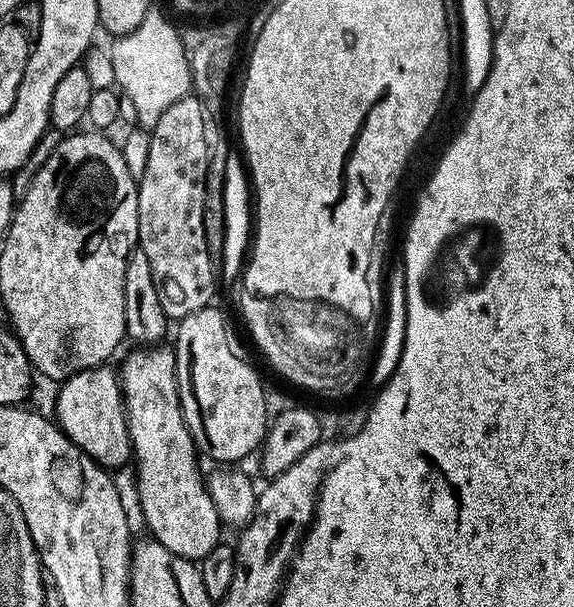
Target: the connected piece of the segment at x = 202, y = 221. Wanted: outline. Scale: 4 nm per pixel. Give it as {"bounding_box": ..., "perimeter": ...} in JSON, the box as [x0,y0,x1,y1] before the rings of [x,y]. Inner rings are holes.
{"bounding_box":[137,96,228,320],"perimeter":[[[187,96],[176,100],[160,120],[150,130],[150,147],[148,148],[148,164],[144,168],[144,176],[137,179],[138,184],[138,244],[137,249],[148,256],[148,264],[152,267],[152,280],[156,284],[156,292],[160,296],[160,308],[164,308],[167,319],[181,320],[186,318],[192,312],[200,312],[205,306],[211,305],[214,298],[214,278],[216,282],[216,258],[210,255],[210,238],[206,235],[206,201],[223,193],[224,179],[226,177],[226,160],[228,151],[226,151],[226,138],[222,135],[222,130],[218,127],[219,119],[196,96]]]}

